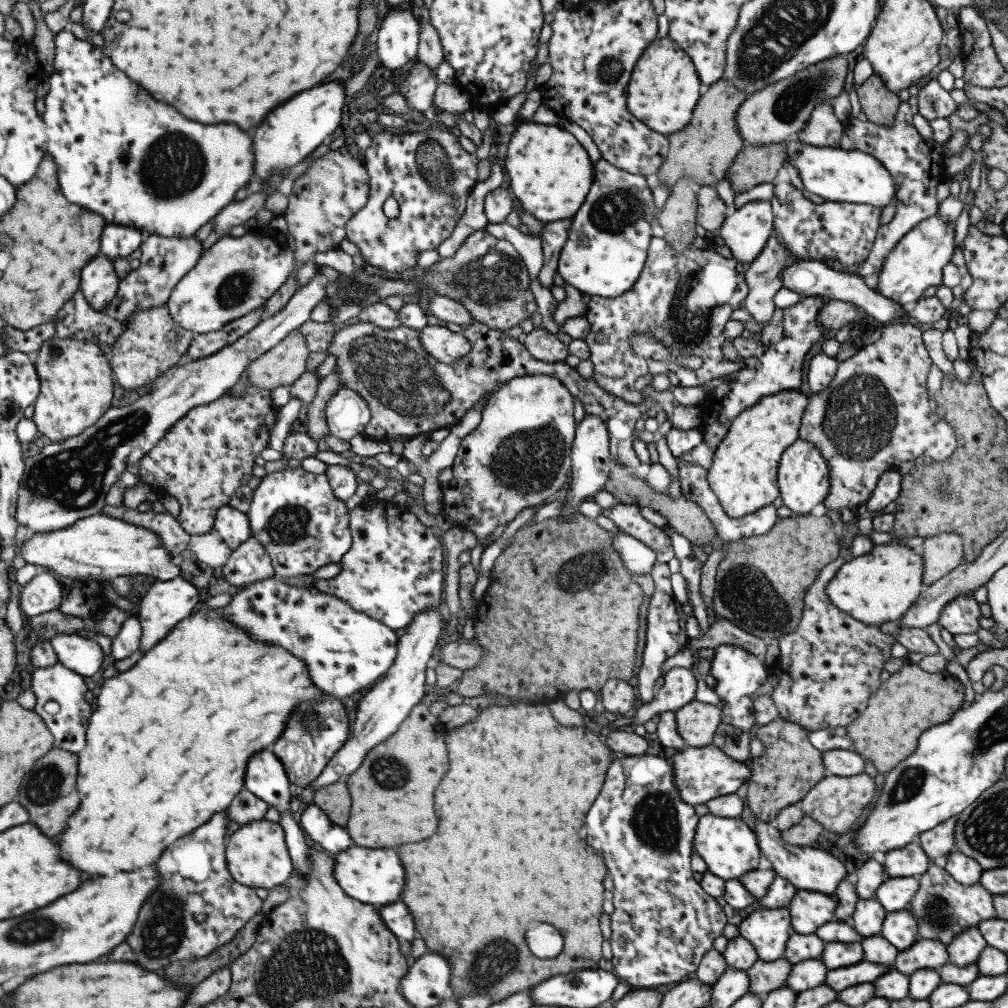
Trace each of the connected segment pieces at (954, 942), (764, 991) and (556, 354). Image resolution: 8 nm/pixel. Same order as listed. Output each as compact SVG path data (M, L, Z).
M977 926L962 929L947 944L949 962L961 967L976 963L986 945L987 942Z
M786 957L772 962L758 959L748 970L750 991L764 997L772 990L785 985L793 964Z
M536 327L527 335L523 335L521 341L532 357L546 363L564 361L568 354L567 345L562 343L556 334L543 328Z

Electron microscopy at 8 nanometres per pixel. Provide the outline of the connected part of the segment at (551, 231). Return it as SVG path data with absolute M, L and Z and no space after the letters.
M573 218L555 220L543 225L541 232L543 245L543 266L538 273L538 282L546 288L553 285L553 277L556 275L560 251L567 241L569 228Z

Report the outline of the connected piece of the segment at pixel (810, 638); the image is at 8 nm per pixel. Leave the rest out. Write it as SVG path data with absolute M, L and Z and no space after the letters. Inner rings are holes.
M840 556L827 564L816 577L814 584L807 588L804 595L804 612L796 632L780 638L780 656L774 666L767 667L770 676L778 678L778 686L772 692L772 701L779 712L779 718L799 724L806 730L824 730L848 726L856 720L868 706L870 696L878 690L882 682L880 675L884 671L881 660L888 654L892 645L897 643L894 637L881 633L879 628L872 628L844 614L825 591L826 583L838 572L846 560Z

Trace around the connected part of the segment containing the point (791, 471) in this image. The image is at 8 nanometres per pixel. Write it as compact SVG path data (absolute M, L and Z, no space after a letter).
M798 439L791 444L780 457L778 465L777 483L780 498L792 515L805 515L810 513L814 506L822 504L830 492L830 470L828 463L820 449L808 441Z

